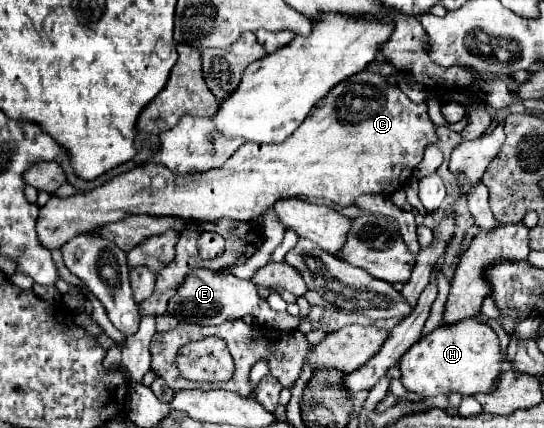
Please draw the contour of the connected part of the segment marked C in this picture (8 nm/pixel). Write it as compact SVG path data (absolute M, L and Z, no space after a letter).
M357 72L353 74L353 78L347 78L345 82L339 82L337 86L333 86L327 96L323 96L311 110L311 114L301 122L301 126L283 142L283 144L243 144L221 168L217 170L209 170L205 174L171 174L169 170L165 170L165 166L157 166L157 164L145 164L145 166L139 166L139 168L133 168L131 172L127 174L119 174L115 178L111 178L109 182L105 182L103 186L99 188L93 188L89 192L81 192L81 194L75 194L75 196L69 196L69 198L61 198L61 196L51 196L49 202L39 208L39 218L37 218L37 236L39 236L39 242L49 248L49 250L57 250L61 248L65 242L69 242L71 238L79 236L79 234L85 234L93 228L99 228L103 226L105 222L109 222L111 218L107 218L107 210L125 210L127 214L153 214L153 216L179 216L179 218L187 218L187 220L201 220L201 222L215 222L217 218L231 218L231 220L245 220L249 222L251 218L255 216L261 216L277 198L291 198L291 196L307 196L307 198L321 198L321 200L327 200L327 202L333 202L333 204L339 204L339 206L355 206L355 200L363 194L383 194L387 198L393 196L393 192L399 188L399 182L407 182L409 176L411 176L411 170L413 166L417 166L421 160L423 160L423 152L425 152L425 146L429 142L435 142L435 126L427 114L427 106L425 104L415 104L411 102L397 86L391 86L387 84L385 76L379 76L379 74L371 74L371 72Z

